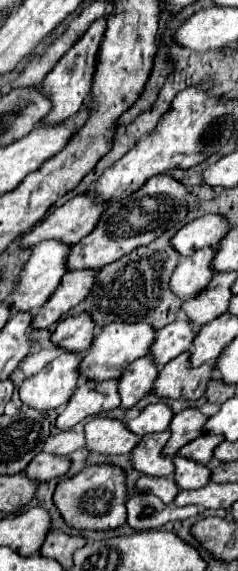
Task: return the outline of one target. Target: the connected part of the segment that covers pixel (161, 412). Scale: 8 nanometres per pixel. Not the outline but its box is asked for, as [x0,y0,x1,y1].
[125,404,173,436]

